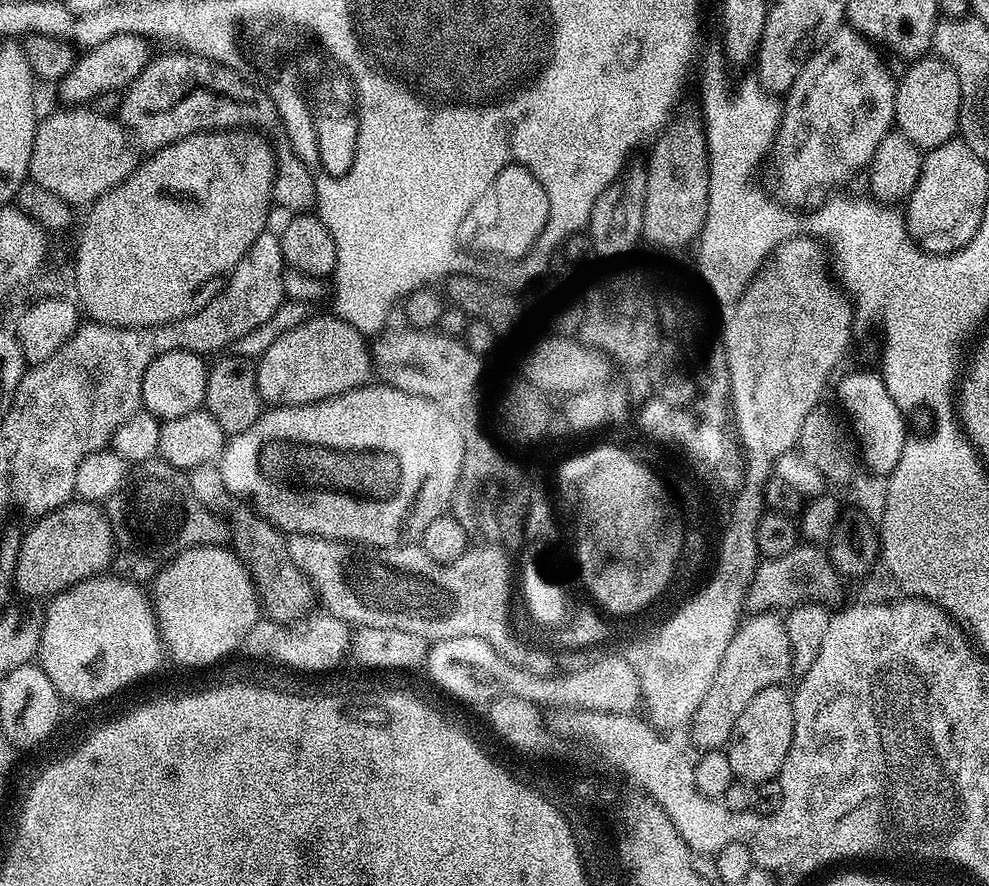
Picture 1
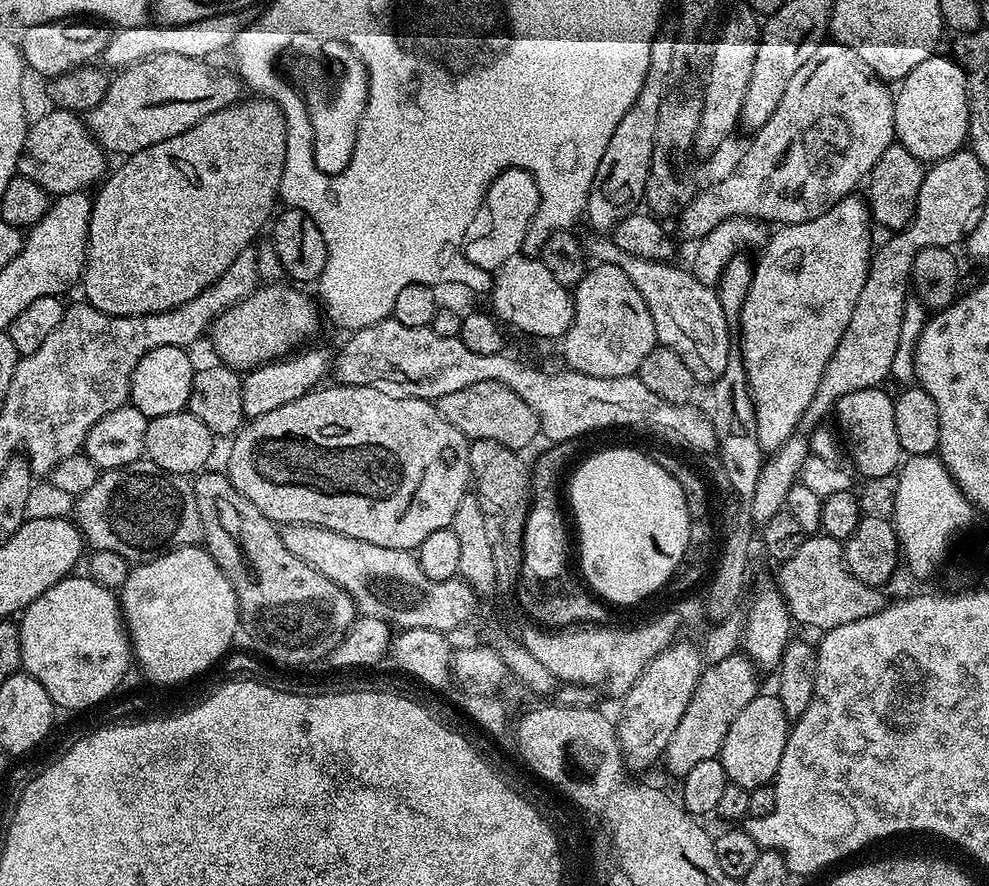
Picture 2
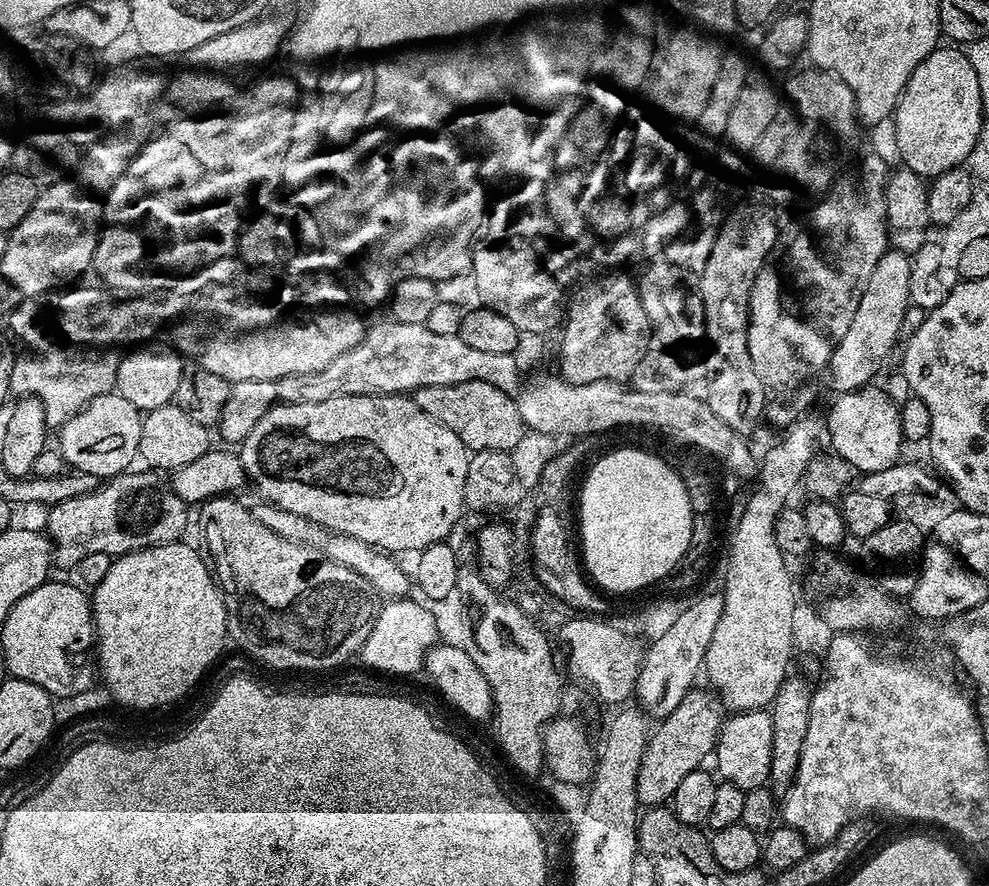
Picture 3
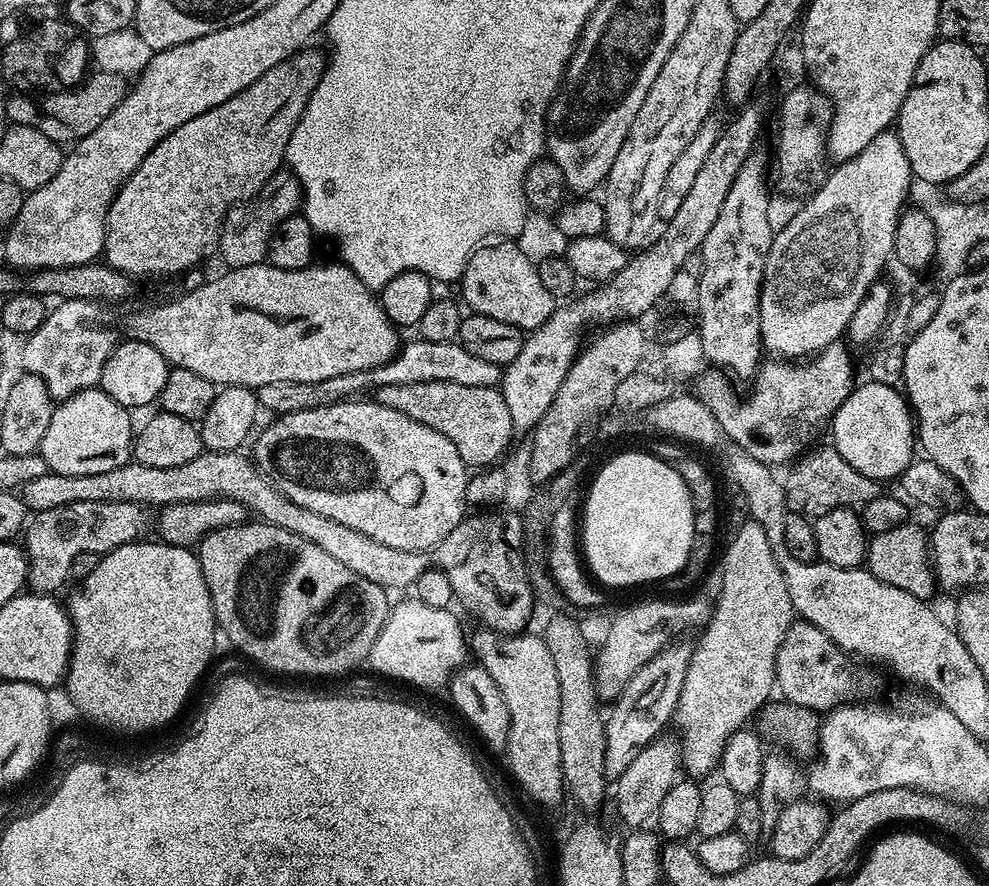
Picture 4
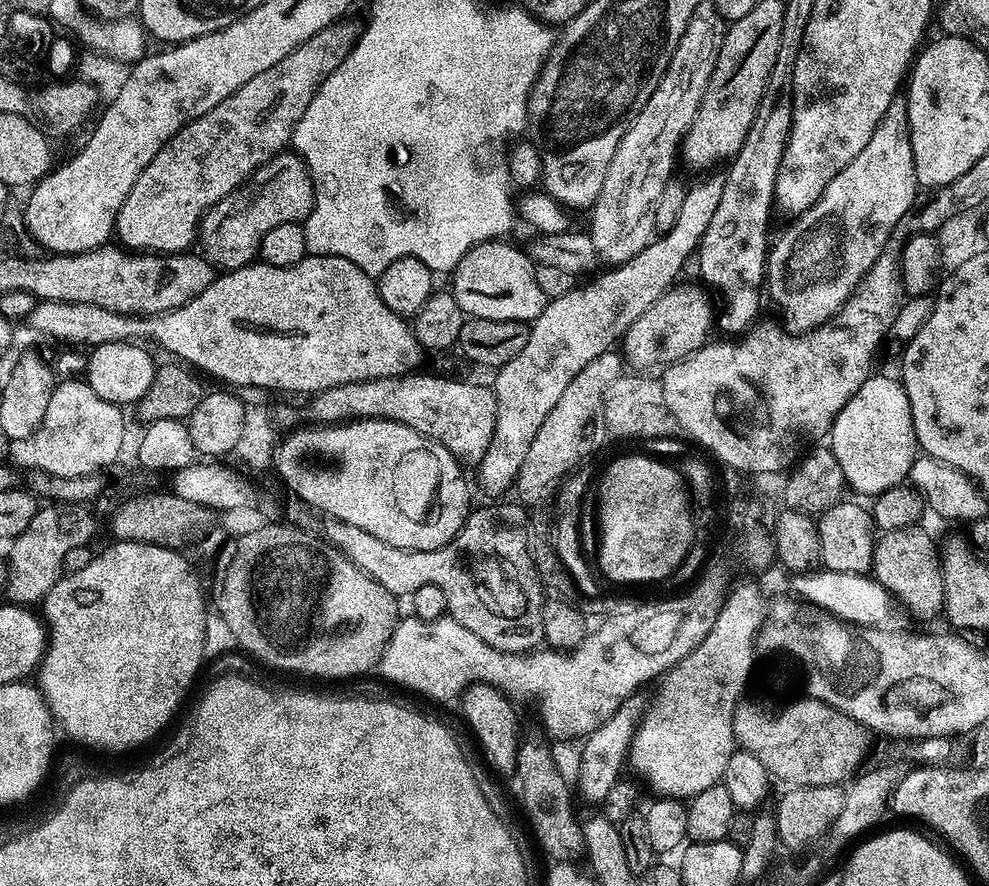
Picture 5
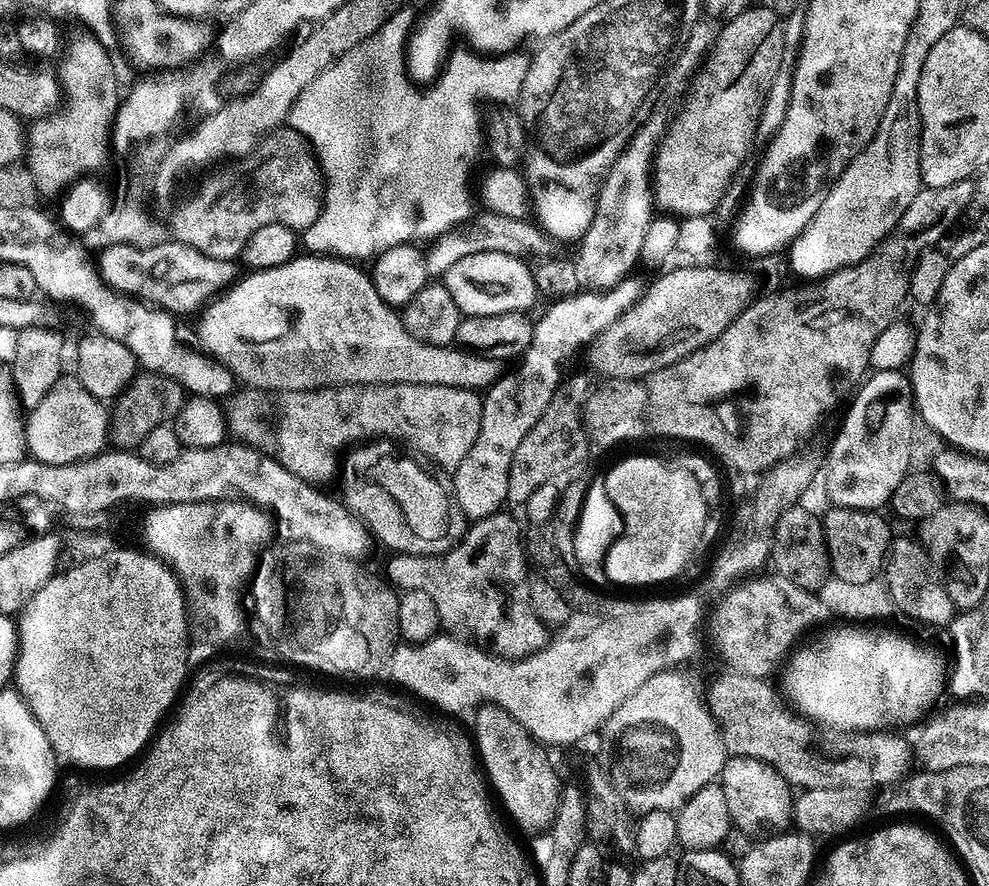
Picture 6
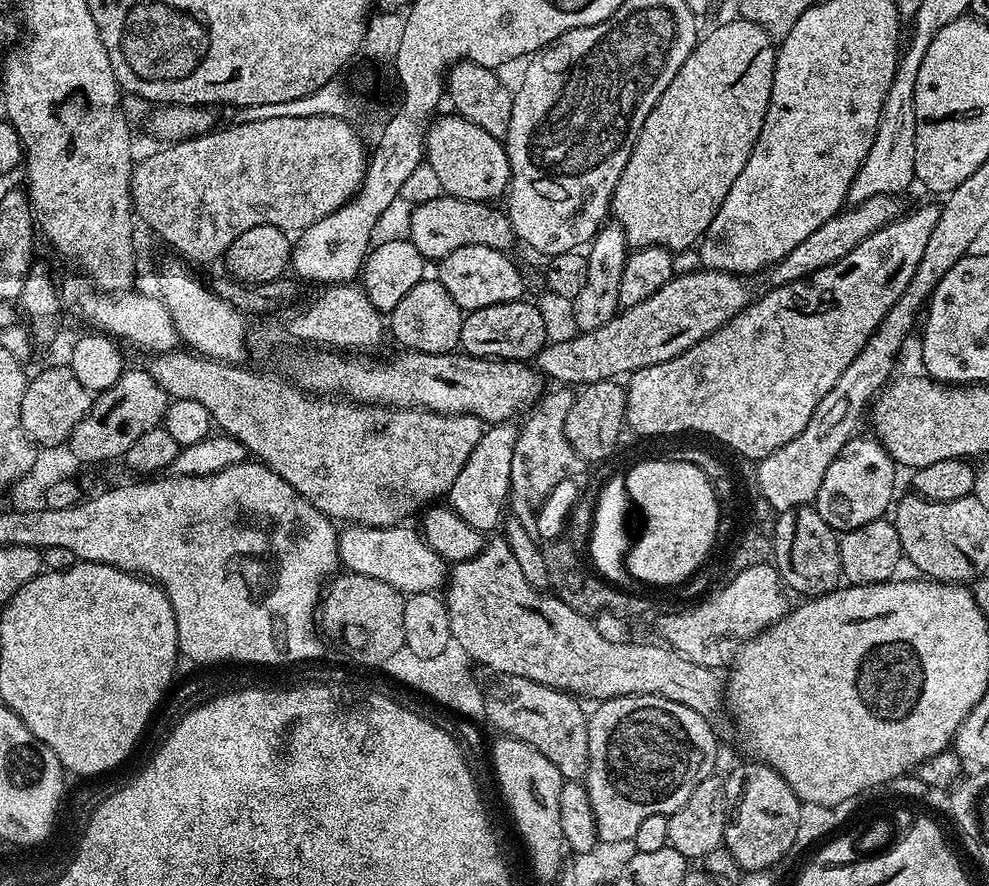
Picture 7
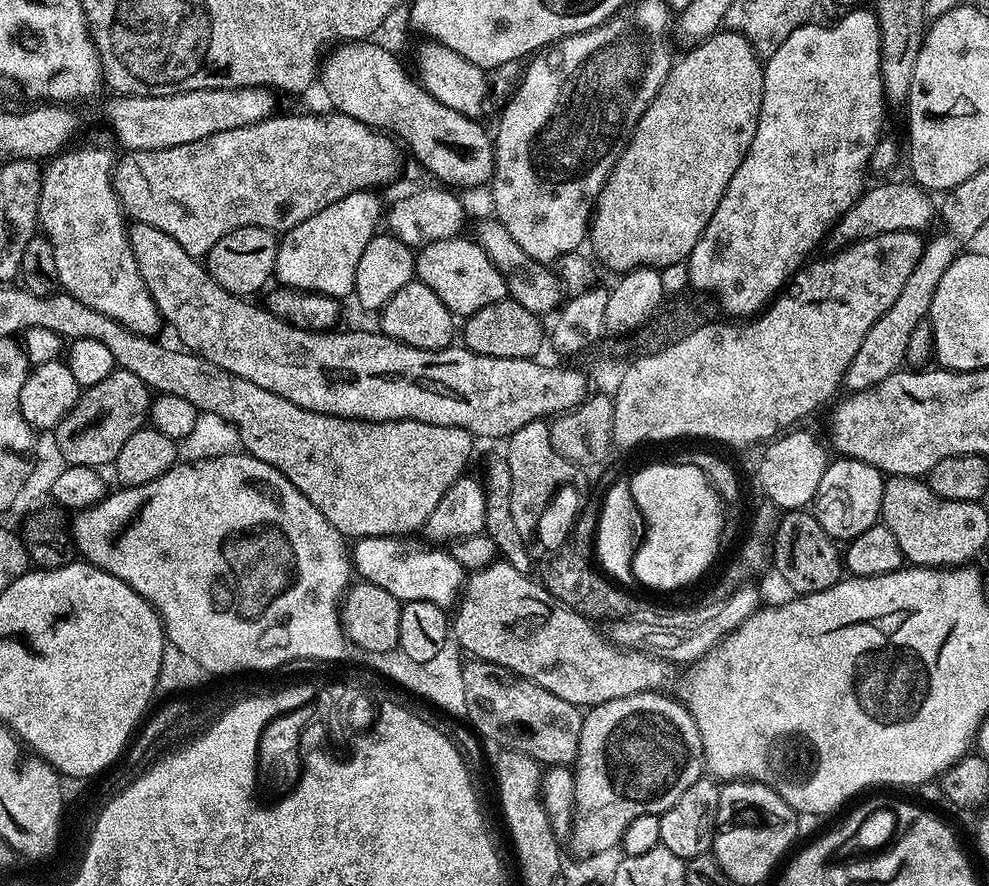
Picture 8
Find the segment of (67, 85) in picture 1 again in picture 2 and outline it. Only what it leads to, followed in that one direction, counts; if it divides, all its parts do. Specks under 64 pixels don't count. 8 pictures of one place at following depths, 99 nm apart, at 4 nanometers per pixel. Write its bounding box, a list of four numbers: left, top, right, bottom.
[102,12,242,70]

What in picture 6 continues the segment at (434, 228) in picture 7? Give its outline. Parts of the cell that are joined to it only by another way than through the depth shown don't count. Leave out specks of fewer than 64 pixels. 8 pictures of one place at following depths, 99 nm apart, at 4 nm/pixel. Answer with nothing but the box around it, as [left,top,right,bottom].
[426,210,554,278]

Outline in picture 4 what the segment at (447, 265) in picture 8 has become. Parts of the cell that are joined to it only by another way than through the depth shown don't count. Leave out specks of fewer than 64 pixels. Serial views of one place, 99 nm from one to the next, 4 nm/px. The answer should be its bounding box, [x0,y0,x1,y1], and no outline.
[462,242,558,330]

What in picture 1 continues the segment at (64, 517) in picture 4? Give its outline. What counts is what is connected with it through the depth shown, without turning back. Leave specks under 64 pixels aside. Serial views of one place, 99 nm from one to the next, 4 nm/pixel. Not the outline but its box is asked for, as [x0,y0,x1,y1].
[106,458,230,558]

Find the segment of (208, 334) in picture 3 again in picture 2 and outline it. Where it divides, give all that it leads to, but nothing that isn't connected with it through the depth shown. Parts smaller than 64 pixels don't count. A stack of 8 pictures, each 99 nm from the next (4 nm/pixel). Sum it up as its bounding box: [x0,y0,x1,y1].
[210,282,322,370]

